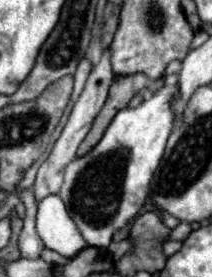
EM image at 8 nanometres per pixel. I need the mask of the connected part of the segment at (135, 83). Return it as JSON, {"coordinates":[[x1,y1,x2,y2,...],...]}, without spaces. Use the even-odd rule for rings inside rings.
{"coordinates":[[131,74,131,76,117,76,111,84,111,90,109,90,109,98,105,102,105,106,101,108,101,112,97,114,95,122,93,122,93,128,91,132,85,136,83,144,79,146,77,150,77,156,85,156,103,136,103,132,107,130,107,124,113,120,113,116,125,108,129,104,129,100,141,90,147,86,147,76,145,74]]}

